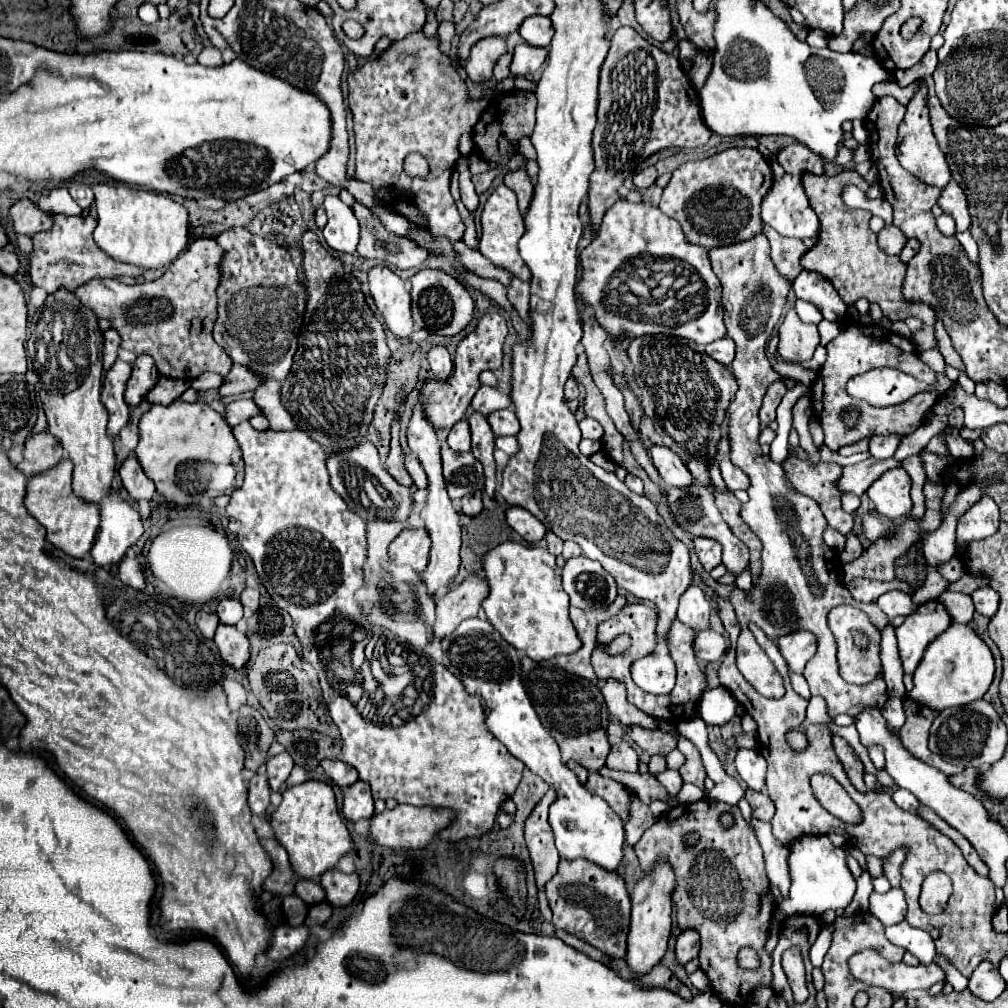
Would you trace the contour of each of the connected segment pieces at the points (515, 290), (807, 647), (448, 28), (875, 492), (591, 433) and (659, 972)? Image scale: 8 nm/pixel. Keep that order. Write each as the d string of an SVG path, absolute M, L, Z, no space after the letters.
M513 278L511 286L507 288L507 296L509 296L511 304L515 306L515 310L519 312L519 316L527 324L531 324L531 318L529 318L529 296L531 296L529 284L527 282L521 282L519 278Z
M797 630L787 636L781 636L777 640L777 644L779 644L779 650L781 650L783 658L787 660L791 672L803 672L805 664L817 652L815 636L807 630Z
M442 22L439 25L440 50L445 50L445 54L451 52L451 42L455 38L455 24L453 22Z
M897 468L897 470L887 470L877 482L873 482L867 494L879 516L897 522L909 516L913 508L909 490L911 490L909 474L903 468Z
M585 418L579 422L581 426L581 432L583 432L583 438L591 438L591 440L601 440L603 438L603 426L593 420L593 418Z
M657 964L651 972L647 972L647 974L641 974L641 976L637 976L637 978L633 978L637 984L641 984L641 986L663 986L663 988L669 988L671 992L677 992L679 996L683 996L685 1000L689 1000L691 998L691 990L683 984L683 982L679 982L677 978L675 978L675 974L667 968L667 966L663 966L663 964Z

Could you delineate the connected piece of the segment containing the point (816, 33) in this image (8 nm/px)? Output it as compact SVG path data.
M811 30L807 36L807 44L813 48L825 48L829 42L829 36L823 30Z

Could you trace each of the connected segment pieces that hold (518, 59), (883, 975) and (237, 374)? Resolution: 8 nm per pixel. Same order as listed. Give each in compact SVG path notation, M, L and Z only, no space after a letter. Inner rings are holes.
M519 44L513 52L513 62L509 66L511 76L525 76L525 74L533 74L535 70L541 68L541 64L547 58L547 50L545 48L533 48L529 44Z
M863 950L861 954L855 954L849 960L849 968L859 982L865 982L869 986L881 986L891 994L903 994L917 988L927 990L935 982L945 980L943 970L937 964L893 964L879 954L873 954L873 950Z
M235 364L233 370L229 372L229 376L225 376L219 392L221 392L221 396L231 396L231 394L247 392L247 390L257 390L257 386L263 384L263 380L265 378L259 376L257 372L253 372L251 368Z

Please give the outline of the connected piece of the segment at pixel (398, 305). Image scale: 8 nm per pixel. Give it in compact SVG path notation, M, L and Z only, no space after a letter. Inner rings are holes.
M375 266L369 270L369 292L387 328L399 340L411 338L415 324L411 320L411 296L403 280L387 266Z

